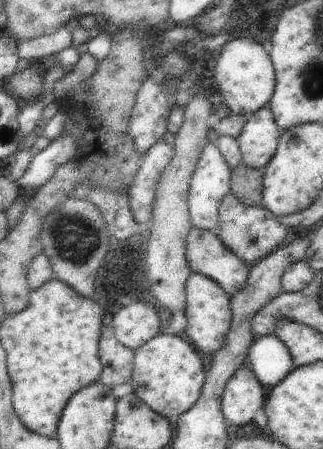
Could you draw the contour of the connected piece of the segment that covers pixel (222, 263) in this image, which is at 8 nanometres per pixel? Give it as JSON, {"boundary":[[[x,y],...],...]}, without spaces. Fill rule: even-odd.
{"boundary":[[[193,226],[187,237],[185,256],[193,273],[212,278],[226,293],[240,291],[251,272],[252,266],[232,253],[213,230]]]}

